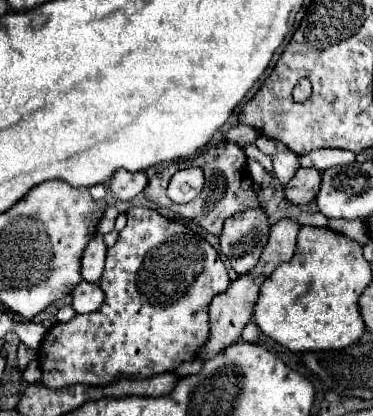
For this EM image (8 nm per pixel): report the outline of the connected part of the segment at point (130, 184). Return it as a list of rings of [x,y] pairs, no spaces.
[[[118,170],[110,180],[110,190],[118,200],[132,200],[136,194],[140,194],[148,184],[148,178],[144,172],[140,174],[128,174],[126,170]]]

